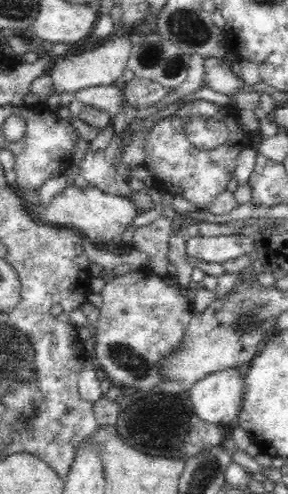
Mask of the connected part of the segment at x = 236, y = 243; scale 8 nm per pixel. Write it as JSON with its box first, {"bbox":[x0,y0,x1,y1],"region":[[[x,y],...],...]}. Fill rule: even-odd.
{"bbox":[183,227,252,264],"region":[[[185,227],[183,233],[185,255],[205,263],[223,264],[244,253],[252,254],[250,239],[244,239],[244,237],[205,237],[201,233],[199,236],[188,235]]]}

